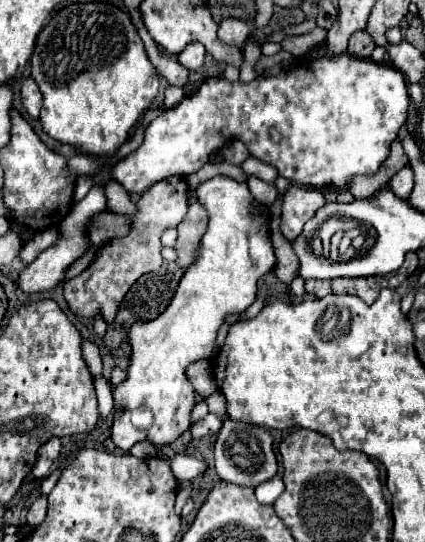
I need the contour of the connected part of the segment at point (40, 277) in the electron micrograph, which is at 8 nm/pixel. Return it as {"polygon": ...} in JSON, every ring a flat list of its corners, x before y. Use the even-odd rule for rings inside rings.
{"polygon":[[92,187,86,197,82,197,80,201,76,201,76,205,72,207,72,211,62,219,62,223,58,223,58,233,60,233,60,239,56,245,48,247,46,251,42,251,38,255,38,259,34,259,30,265,26,265,18,277,16,277,16,285,32,295,32,293,44,293,44,291,50,291,54,289,58,283,64,281,64,275,68,271,68,267,80,259,88,247,90,247,90,241,88,241,88,227,92,223,92,217,102,213,102,211,108,211,108,199,106,199,106,193,104,193,104,187]]}

